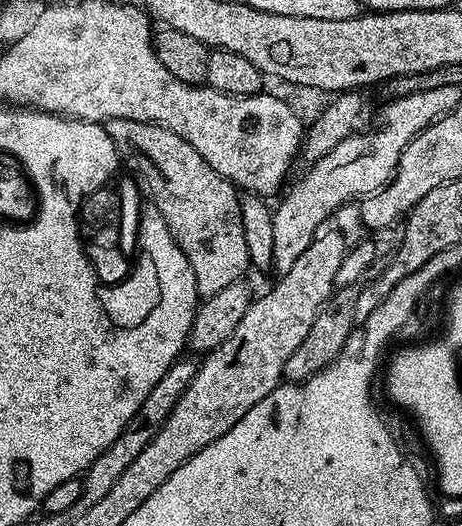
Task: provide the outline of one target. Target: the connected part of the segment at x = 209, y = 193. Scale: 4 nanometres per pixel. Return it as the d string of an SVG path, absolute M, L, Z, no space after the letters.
M116 118L104 123L107 136L111 136L111 144L115 144L120 161L129 166L134 166L141 173L140 181L147 187L147 194L151 197L152 205L163 212L163 220L167 220L167 228L179 244L183 256L187 256L187 264L191 264L191 272L195 272L195 288L202 299L215 296L227 284L235 284L246 277L245 269L250 269L250 260L247 250L247 241L244 236L243 216L240 215L240 197L238 187L228 182L183 136L175 136L162 126L156 126L153 122L140 122L139 120L127 120Z

